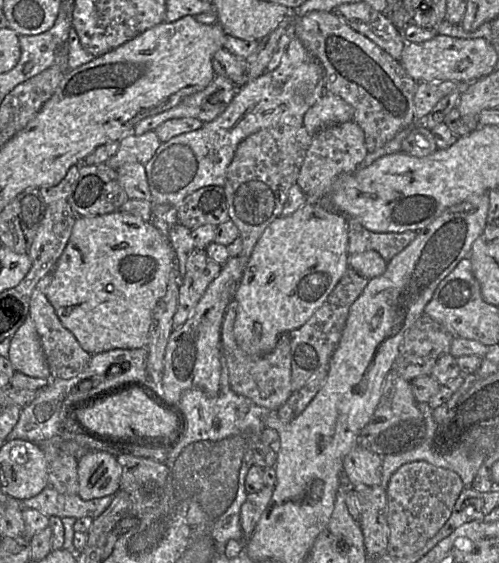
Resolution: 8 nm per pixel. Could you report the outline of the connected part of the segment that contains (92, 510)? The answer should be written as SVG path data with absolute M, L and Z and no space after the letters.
M47 487L37 496L19 500L21 509L34 509L47 517L71 517L75 519L101 515L112 503L114 496L83 500L78 495L61 494Z

